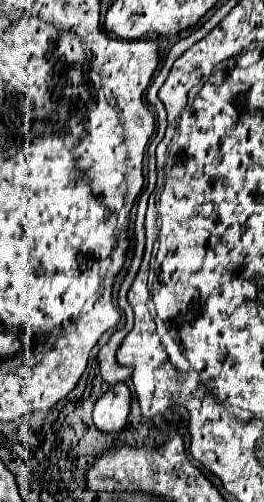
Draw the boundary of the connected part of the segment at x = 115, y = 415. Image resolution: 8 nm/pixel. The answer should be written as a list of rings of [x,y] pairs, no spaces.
[[[125,382],[111,386],[95,404],[93,422],[101,432],[119,432],[129,416],[131,394]]]

